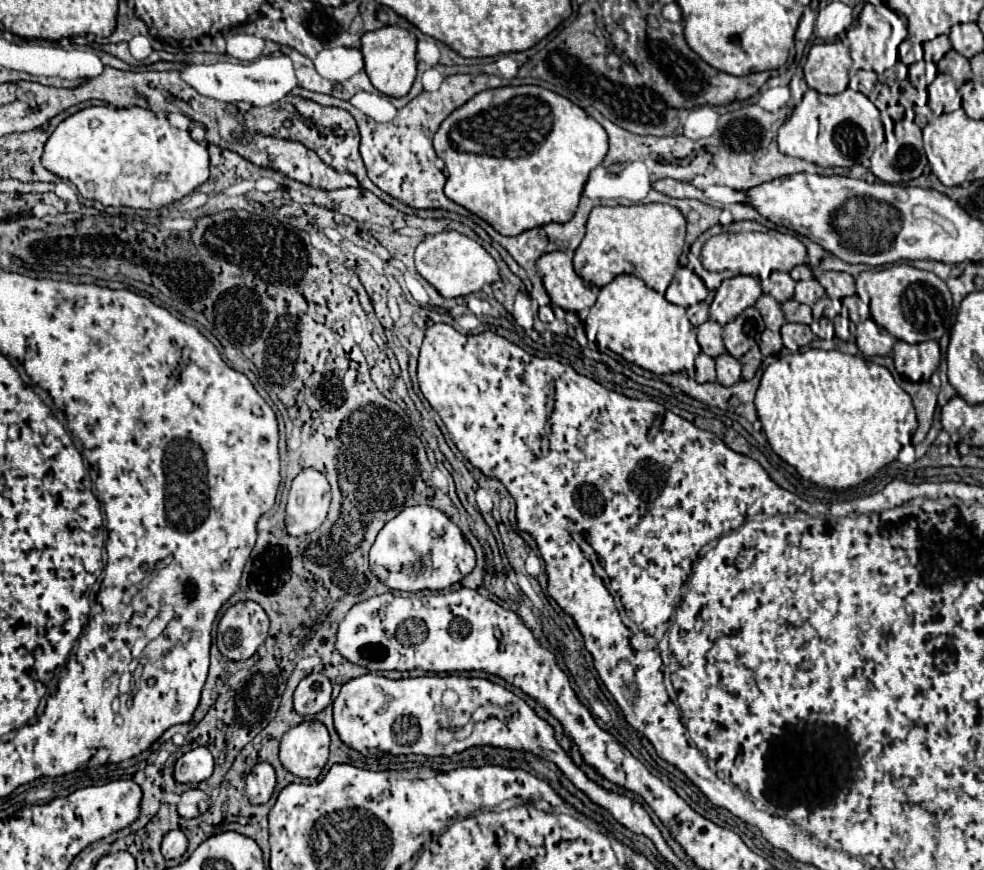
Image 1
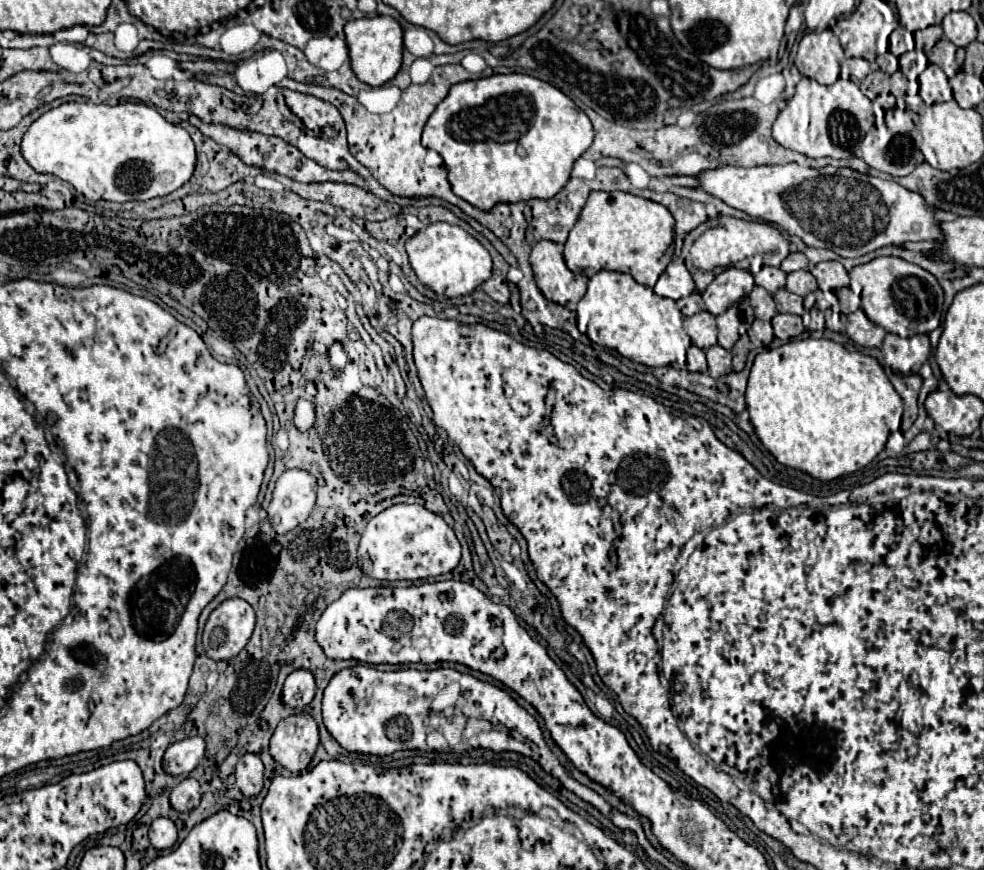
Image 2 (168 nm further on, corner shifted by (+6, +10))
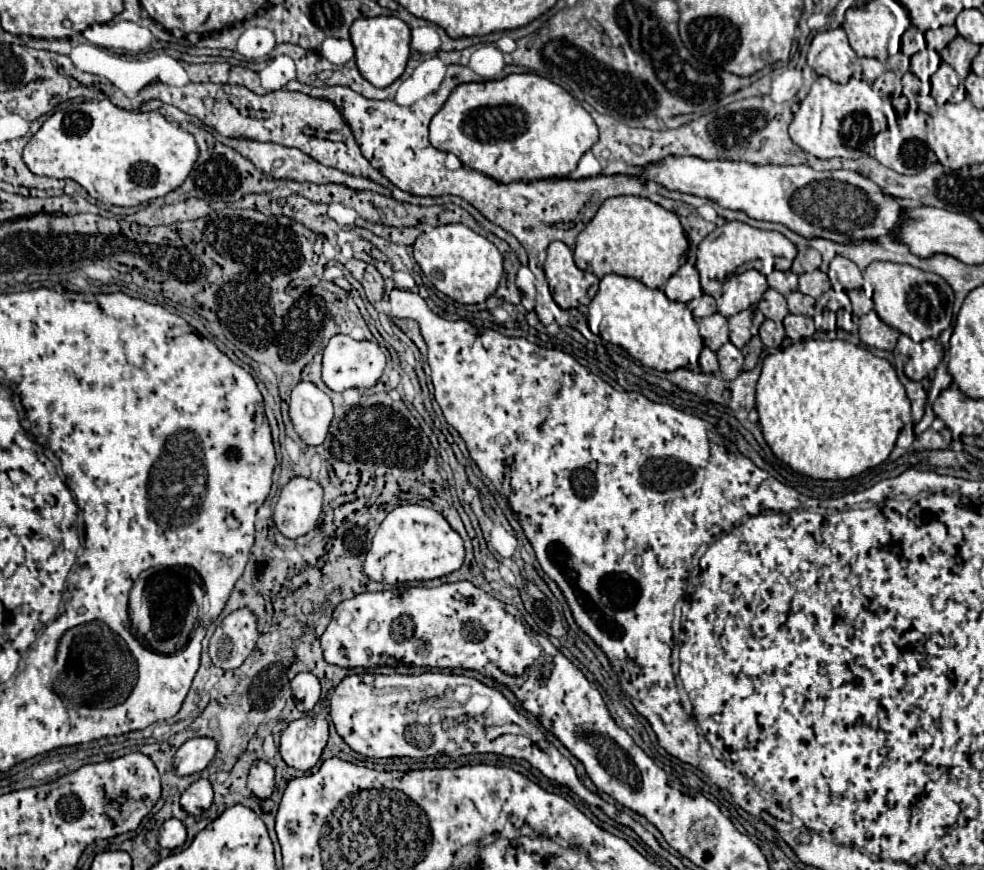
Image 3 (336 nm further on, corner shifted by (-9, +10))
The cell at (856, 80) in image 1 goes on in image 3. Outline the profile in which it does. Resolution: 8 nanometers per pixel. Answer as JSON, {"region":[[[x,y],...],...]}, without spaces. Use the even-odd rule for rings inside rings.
{"region":[[[861,58],[862,78],[871,85],[883,71],[883,65],[875,58]]]}

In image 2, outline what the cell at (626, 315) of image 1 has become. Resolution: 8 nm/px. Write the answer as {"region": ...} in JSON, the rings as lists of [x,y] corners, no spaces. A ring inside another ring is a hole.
{"region":[[[598,271],[588,281],[588,291],[576,308],[577,327],[594,343],[616,349],[622,357],[648,365],[686,366],[686,353],[692,345],[684,331],[684,317],[674,299],[658,297],[650,287],[636,283],[630,275],[618,271]]]}

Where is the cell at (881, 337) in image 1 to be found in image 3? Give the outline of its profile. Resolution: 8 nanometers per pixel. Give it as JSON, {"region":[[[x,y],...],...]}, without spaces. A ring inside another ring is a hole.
{"region":[[[869,311],[867,315],[863,315],[859,319],[859,337],[869,347],[893,351],[899,335],[901,333],[897,329],[889,327],[887,323],[883,323],[875,311]]]}

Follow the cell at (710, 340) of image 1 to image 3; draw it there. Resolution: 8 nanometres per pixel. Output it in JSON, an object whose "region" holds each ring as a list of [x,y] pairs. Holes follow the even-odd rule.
{"region":[[[719,313],[699,319],[699,331],[705,341],[705,347],[709,347],[711,351],[719,351],[729,341],[727,319]]]}

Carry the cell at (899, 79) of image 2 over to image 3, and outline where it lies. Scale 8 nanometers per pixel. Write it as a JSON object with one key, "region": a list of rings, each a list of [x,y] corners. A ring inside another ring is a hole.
{"region":[[[910,69],[903,76],[902,81],[904,81],[902,94],[906,96],[909,101],[908,110],[922,111],[918,106],[919,99],[931,94],[928,94],[928,92],[924,92],[921,90],[921,81],[915,74],[910,71]]]}

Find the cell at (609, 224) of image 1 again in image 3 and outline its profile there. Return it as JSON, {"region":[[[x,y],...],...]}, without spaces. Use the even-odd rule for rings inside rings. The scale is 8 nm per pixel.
{"region":[[[609,197],[603,201],[591,223],[579,233],[575,245],[575,263],[599,279],[617,273],[639,279],[651,289],[663,289],[671,275],[685,263],[689,241],[675,213],[655,205],[645,197]]]}

